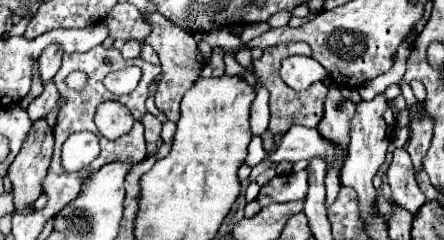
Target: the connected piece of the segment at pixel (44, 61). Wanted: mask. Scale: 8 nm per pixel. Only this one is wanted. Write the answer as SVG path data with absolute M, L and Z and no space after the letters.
M53 44L53 46L45 48L45 52L41 52L41 56L39 56L39 72L41 72L43 84L49 82L57 74L57 70L61 66L61 56L63 56L63 52L61 52L61 48L57 48L57 44Z

